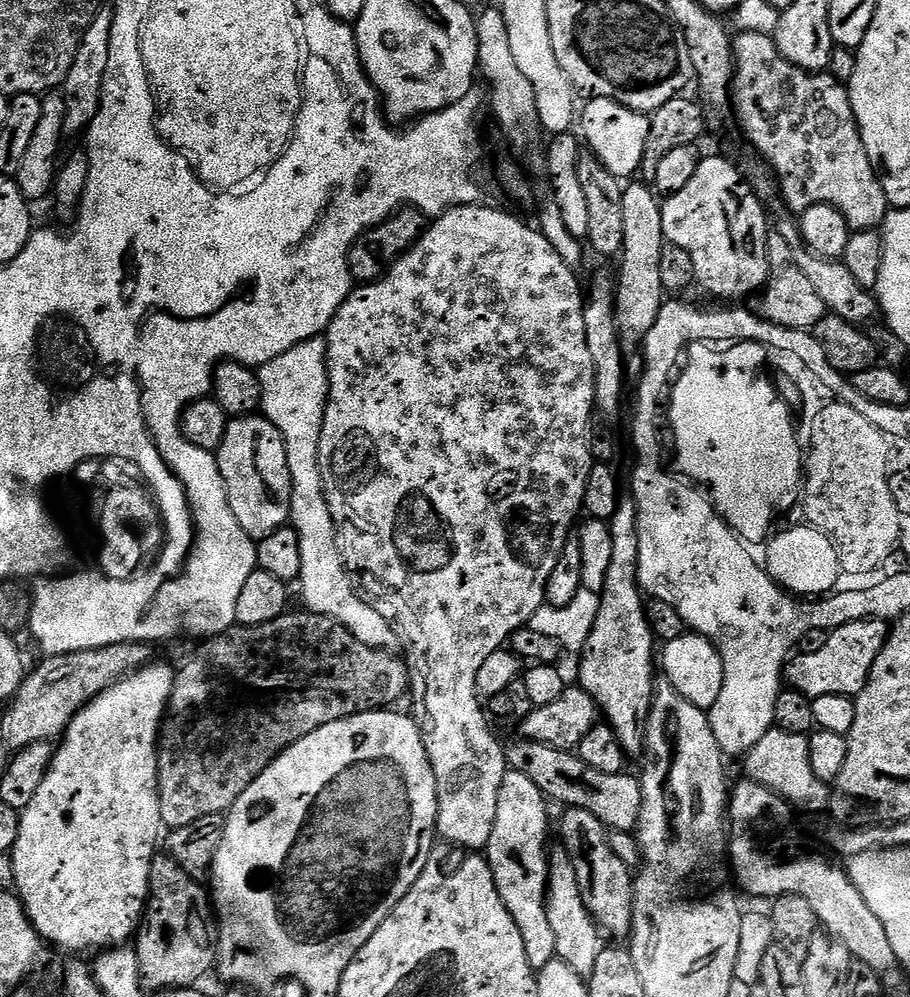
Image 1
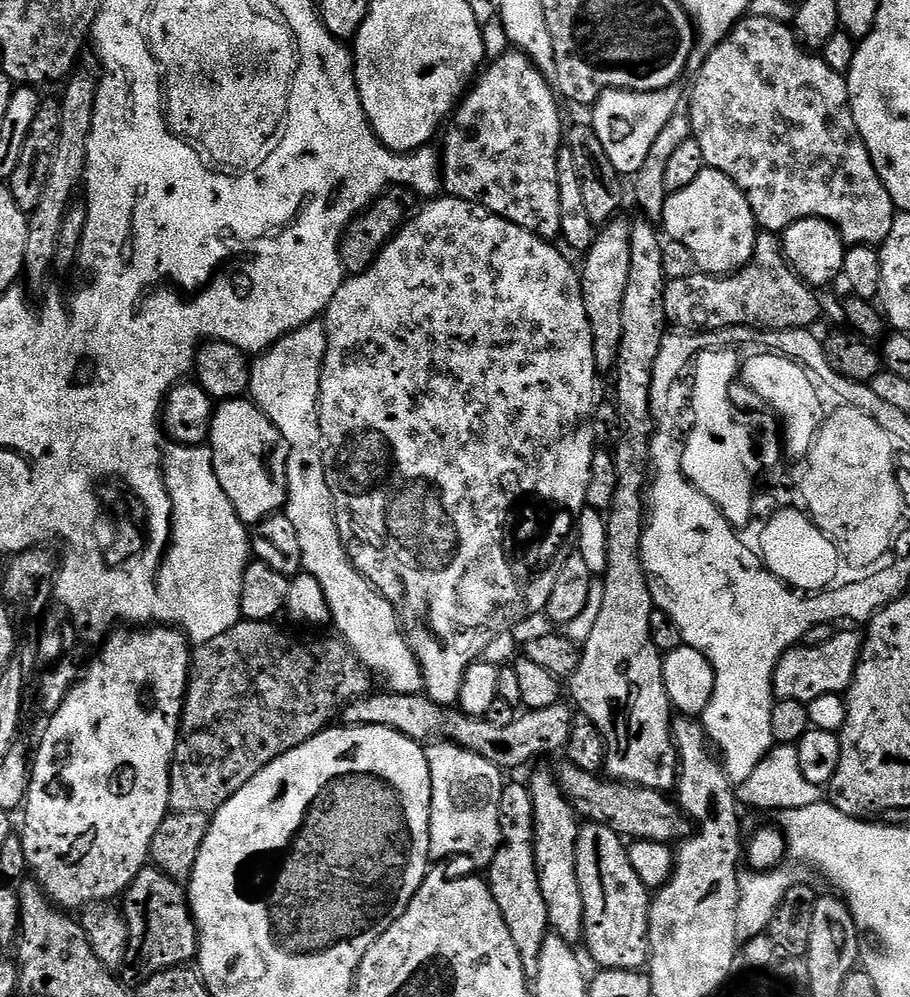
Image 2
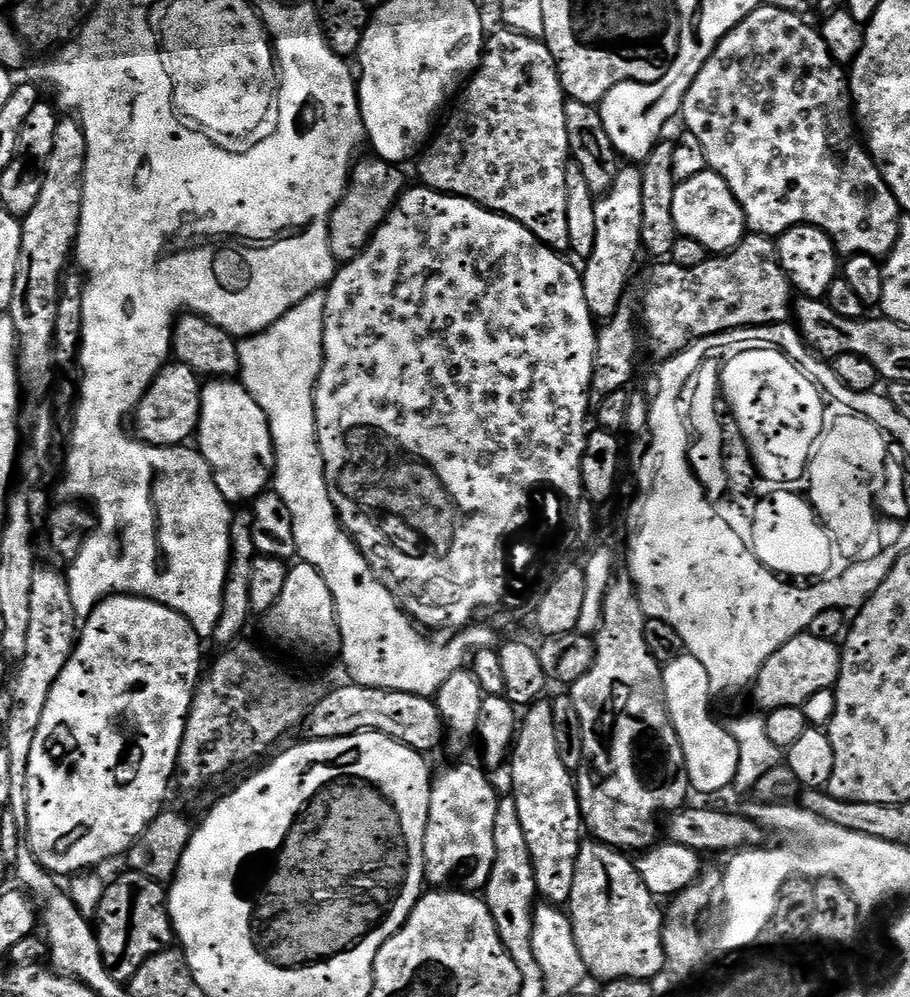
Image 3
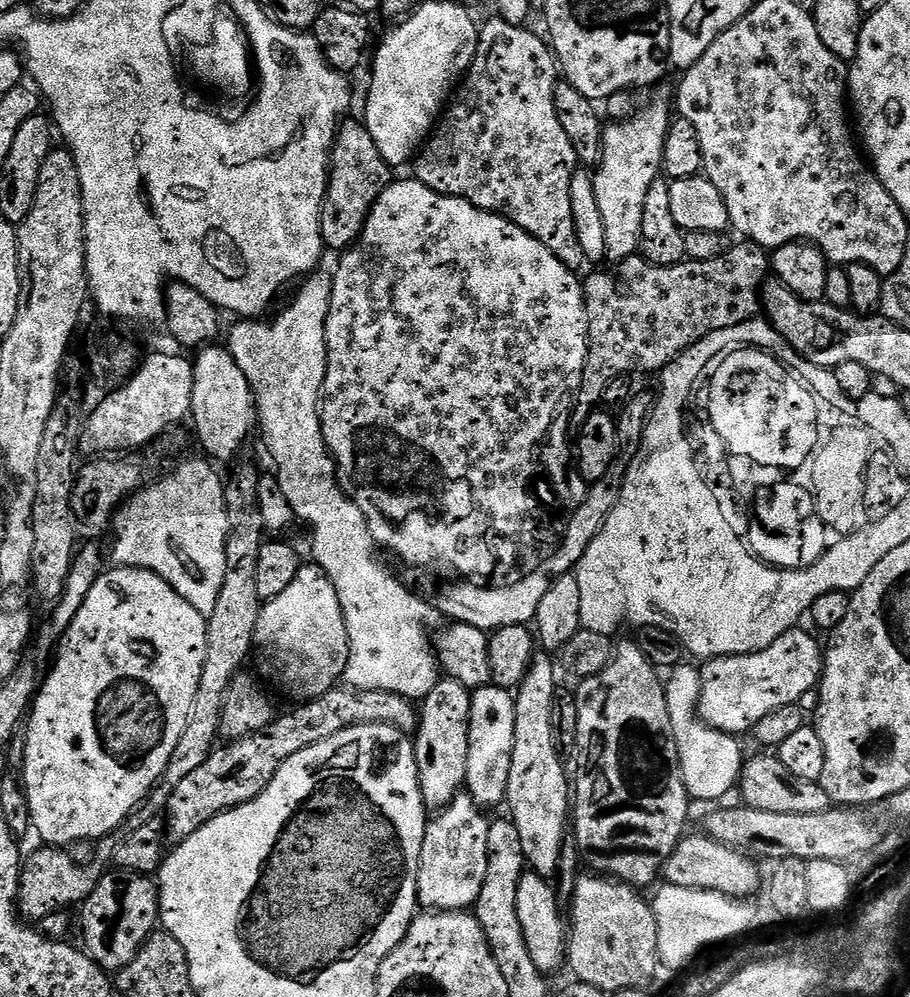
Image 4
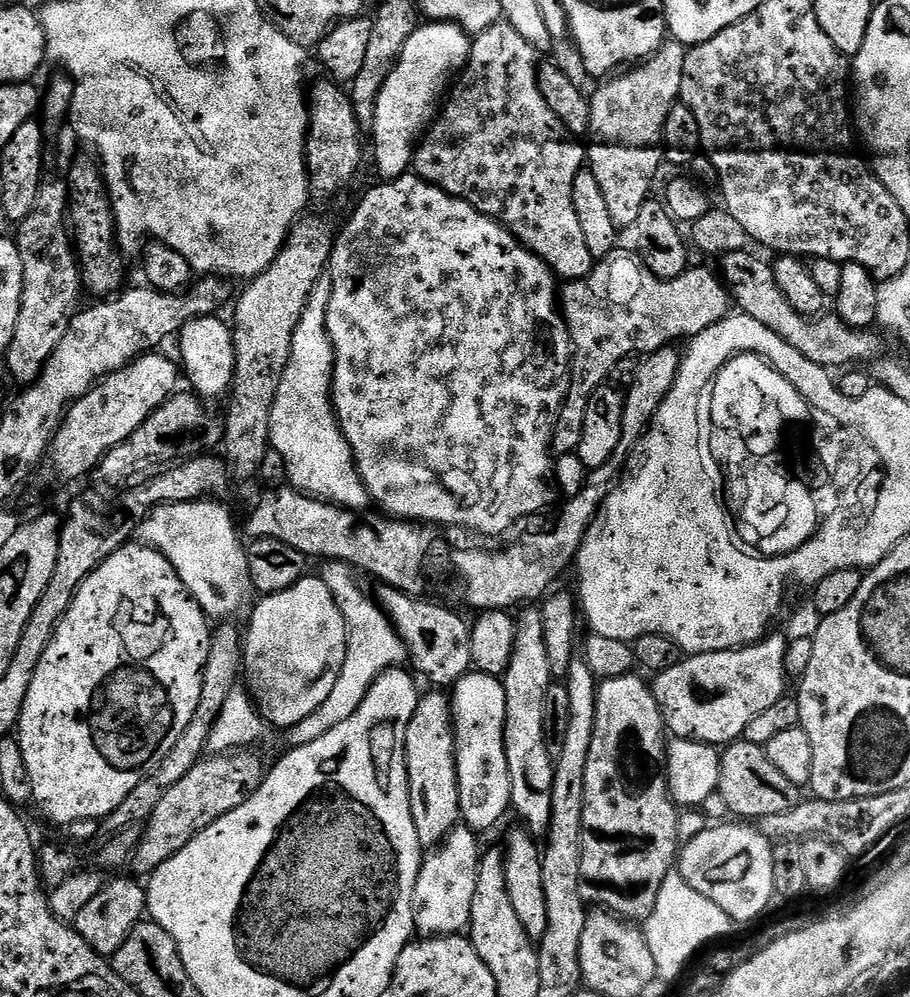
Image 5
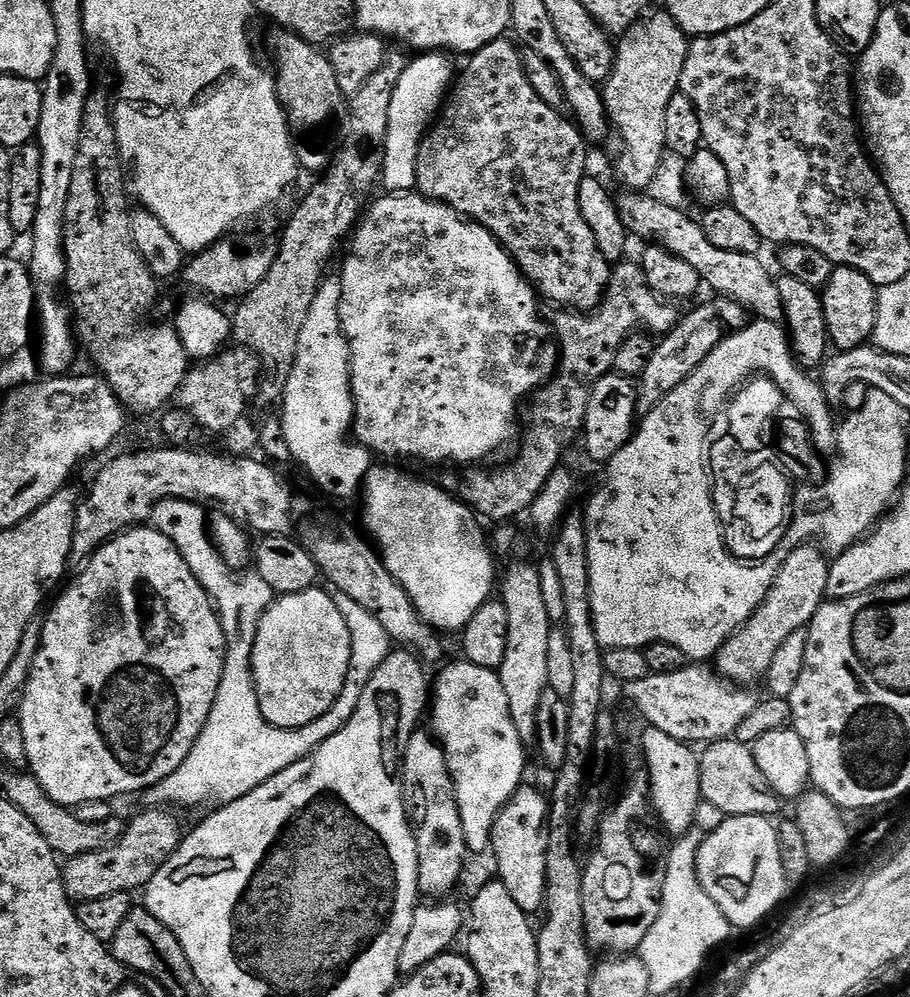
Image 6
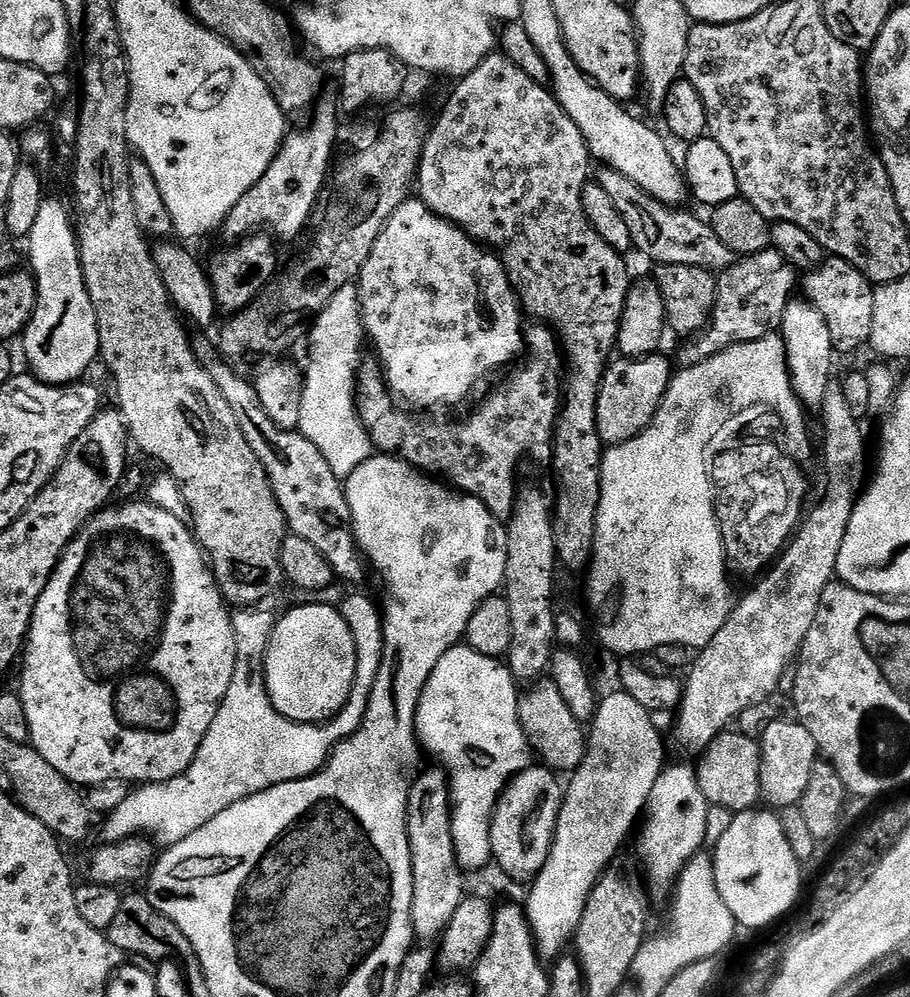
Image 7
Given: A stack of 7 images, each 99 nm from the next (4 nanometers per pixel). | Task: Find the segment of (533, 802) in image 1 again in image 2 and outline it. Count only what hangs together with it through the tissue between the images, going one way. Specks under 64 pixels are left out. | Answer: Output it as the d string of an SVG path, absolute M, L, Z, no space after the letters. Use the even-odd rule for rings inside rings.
M505 783L500 803L500 845L496 857L486 868L489 890L506 918L510 938L518 946L522 958L522 970L534 978L538 974L538 962L542 942L550 934L546 902L542 902L542 890L538 886L538 870L534 854L534 802L529 785Z

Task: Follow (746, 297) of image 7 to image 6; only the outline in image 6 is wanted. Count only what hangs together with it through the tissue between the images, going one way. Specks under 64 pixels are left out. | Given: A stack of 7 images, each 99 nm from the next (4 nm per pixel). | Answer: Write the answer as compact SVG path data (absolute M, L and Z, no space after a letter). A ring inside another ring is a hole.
M727 298L713 299L713 304L708 304L705 308L696 308L689 316L681 315L675 328L663 333L662 339L657 343L654 354L650 354L650 363L646 365L646 370L638 377L638 391L636 394L636 411L641 417L650 414L674 386L682 386L690 374L722 342L729 332L736 332L750 323L750 313L748 309L738 302Z

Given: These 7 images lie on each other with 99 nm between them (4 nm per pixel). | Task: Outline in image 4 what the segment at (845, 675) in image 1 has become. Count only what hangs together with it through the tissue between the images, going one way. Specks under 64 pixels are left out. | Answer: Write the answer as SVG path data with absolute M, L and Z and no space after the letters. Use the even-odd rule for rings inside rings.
M797 626L786 630L786 634L782 634L782 638L777 638L776 641L770 642L770 646L766 646L766 650L755 652L754 654L738 654L737 656L715 656L713 660L707 661L700 668L700 707L698 709L701 717L714 730L725 732L728 736L737 738L743 737L743 732L751 733L758 726L758 721L765 715L771 714L774 710L779 710L782 706L790 706L791 704L798 704L802 694L806 690L814 690L820 683L820 675L824 672L824 648L811 636L808 632L803 632L803 627Z

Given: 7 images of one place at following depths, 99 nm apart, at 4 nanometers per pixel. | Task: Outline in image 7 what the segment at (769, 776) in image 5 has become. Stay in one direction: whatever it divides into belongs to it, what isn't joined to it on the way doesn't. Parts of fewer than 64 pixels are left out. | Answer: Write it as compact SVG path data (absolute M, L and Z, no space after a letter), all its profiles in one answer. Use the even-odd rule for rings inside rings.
M725 730L719 736L715 736L710 742L710 746L699 753L700 764L695 765L696 781L700 787L700 792L709 805L726 807L733 814L747 812L757 807L756 803L761 803L760 795L760 746L751 736L744 736L739 730Z

